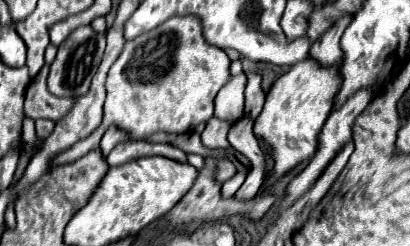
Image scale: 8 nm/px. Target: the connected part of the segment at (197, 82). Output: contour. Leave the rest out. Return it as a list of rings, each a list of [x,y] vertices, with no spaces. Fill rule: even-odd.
[[[172,17],[158,25],[156,29],[128,41],[124,45],[124,51],[116,59],[116,63],[110,67],[108,77],[106,77],[106,103],[104,103],[104,119],[96,133],[92,137],[78,141],[72,151],[60,153],[56,157],[56,165],[76,161],[78,157],[86,155],[88,151],[94,151],[100,145],[102,135],[106,133],[108,127],[118,127],[126,131],[132,139],[146,139],[154,133],[186,133],[192,131],[198,123],[206,123],[214,115],[214,97],[226,85],[230,79],[230,59],[228,55],[210,45],[204,35],[202,35],[202,25],[198,17]]]

